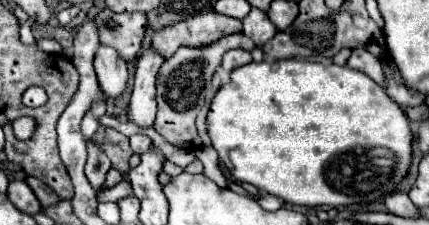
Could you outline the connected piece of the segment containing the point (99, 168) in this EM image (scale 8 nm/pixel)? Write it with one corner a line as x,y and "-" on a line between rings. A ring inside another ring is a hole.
88,140
88,160
86,160
86,176
90,180
90,184
94,186
94,190
98,190
104,184
106,172
110,170
110,160
104,154
104,150
100,148
100,144
96,140

